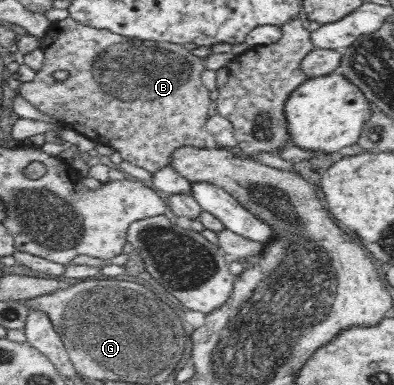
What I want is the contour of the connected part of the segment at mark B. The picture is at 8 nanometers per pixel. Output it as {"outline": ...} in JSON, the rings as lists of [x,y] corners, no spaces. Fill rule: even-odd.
{"outline":[[[68,17],[59,21],[53,21],[46,34],[41,37],[41,48],[44,52],[44,62],[36,71],[34,80],[21,82],[17,89],[19,94],[41,113],[48,114],[58,121],[63,122],[66,127],[72,128],[81,135],[85,135],[96,144],[113,147],[113,150],[117,150],[118,154],[121,154],[123,160],[128,160],[132,164],[148,170],[150,173],[160,170],[166,164],[171,164],[173,161],[173,152],[179,148],[204,148],[206,138],[210,135],[205,129],[205,122],[207,121],[206,112],[208,112],[208,107],[211,103],[211,91],[202,83],[201,74],[205,70],[202,58],[192,55],[182,45],[172,44],[170,42],[140,41],[138,38],[123,37],[122,35],[114,34],[111,30],[86,26]]]}

